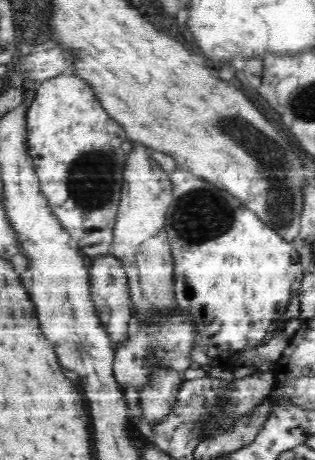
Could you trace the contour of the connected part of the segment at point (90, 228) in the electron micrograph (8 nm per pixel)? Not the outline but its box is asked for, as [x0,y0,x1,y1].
[28,72,129,263]

